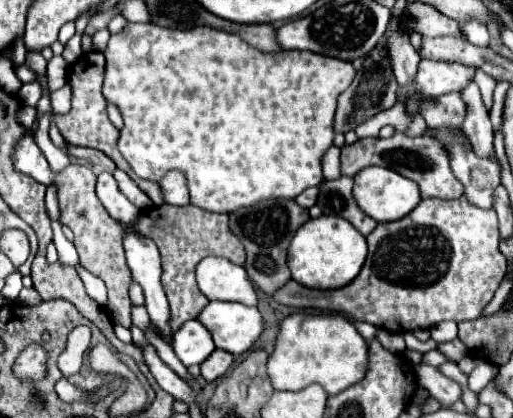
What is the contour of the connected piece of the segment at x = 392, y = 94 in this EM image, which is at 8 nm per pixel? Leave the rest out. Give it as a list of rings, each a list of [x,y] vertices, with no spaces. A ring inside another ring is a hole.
[[[381,41],[363,61],[363,67],[357,71],[353,83],[349,89],[345,89],[339,95],[339,105],[337,105],[337,115],[335,115],[335,131],[337,133],[347,133],[361,125],[361,121],[373,117],[379,111],[385,111],[397,103],[397,79],[393,75],[393,67],[389,65],[389,55],[387,55],[387,43]]]

